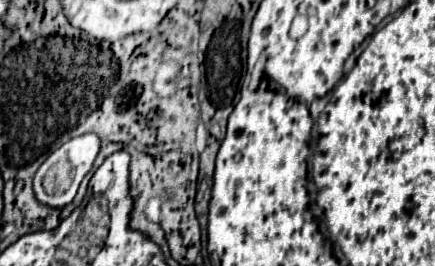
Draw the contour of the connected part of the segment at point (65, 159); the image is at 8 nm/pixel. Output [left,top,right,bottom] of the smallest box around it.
[34,134,100,208]

